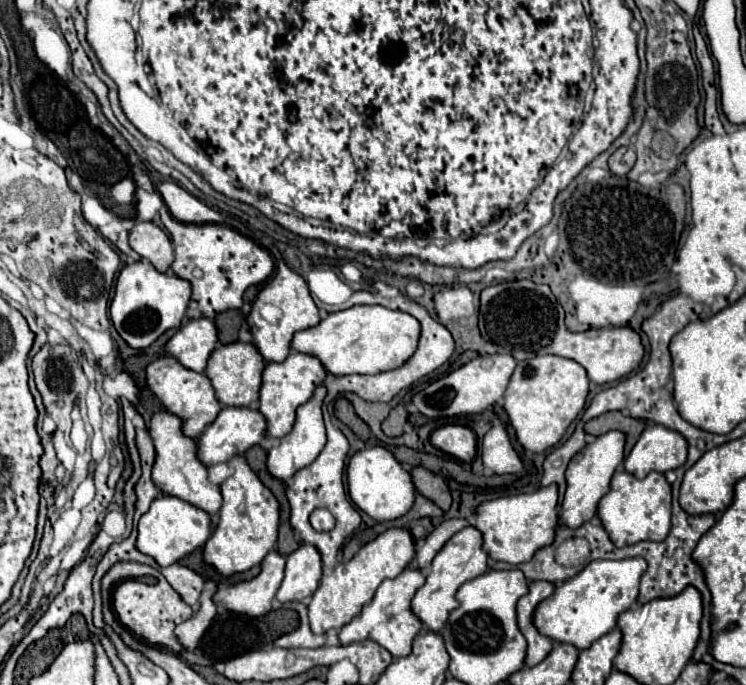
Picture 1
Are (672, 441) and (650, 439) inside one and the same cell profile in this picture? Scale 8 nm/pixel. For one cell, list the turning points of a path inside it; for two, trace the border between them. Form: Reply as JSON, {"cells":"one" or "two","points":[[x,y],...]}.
{"cells":"one","points":[[661,437]]}

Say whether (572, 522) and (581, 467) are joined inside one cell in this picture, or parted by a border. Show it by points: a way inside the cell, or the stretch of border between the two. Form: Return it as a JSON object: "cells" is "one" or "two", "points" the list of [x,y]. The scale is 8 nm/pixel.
{"cells":"one","points":[[573,518],[583,507],[587,488]]}

